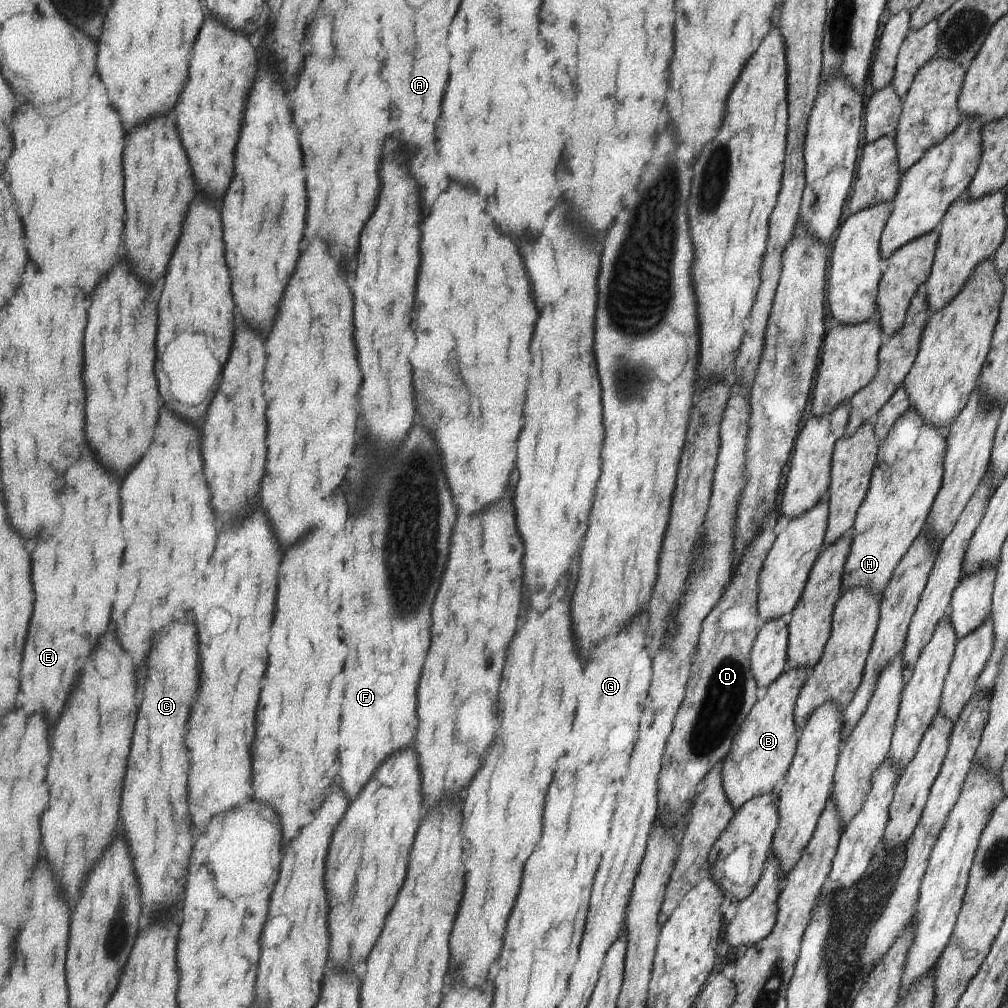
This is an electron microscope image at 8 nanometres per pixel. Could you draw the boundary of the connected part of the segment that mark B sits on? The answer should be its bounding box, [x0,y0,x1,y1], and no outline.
[721,670,808,808]

